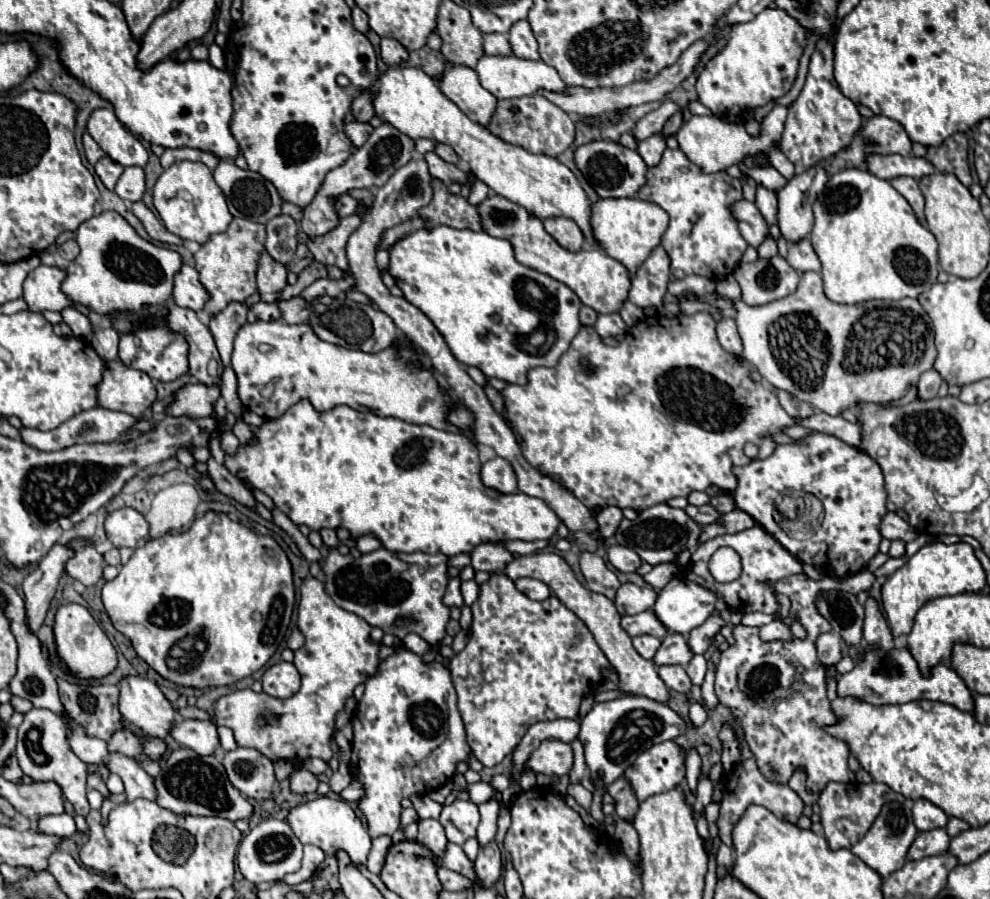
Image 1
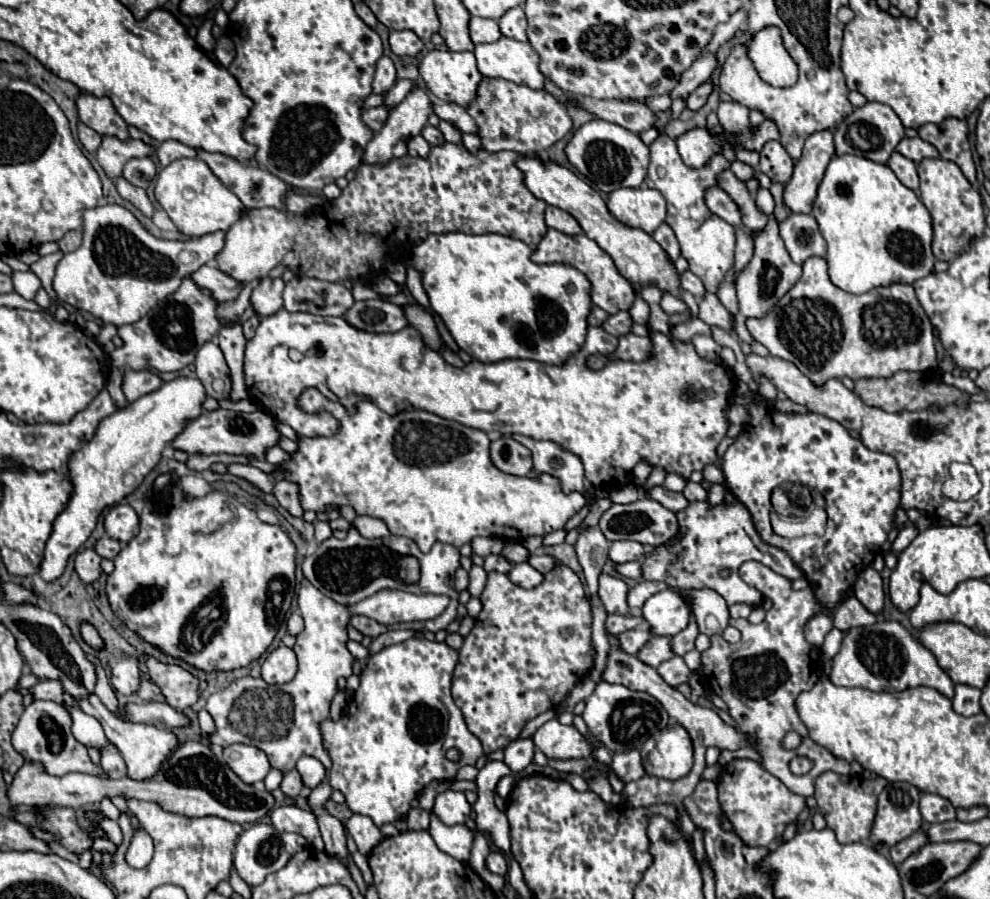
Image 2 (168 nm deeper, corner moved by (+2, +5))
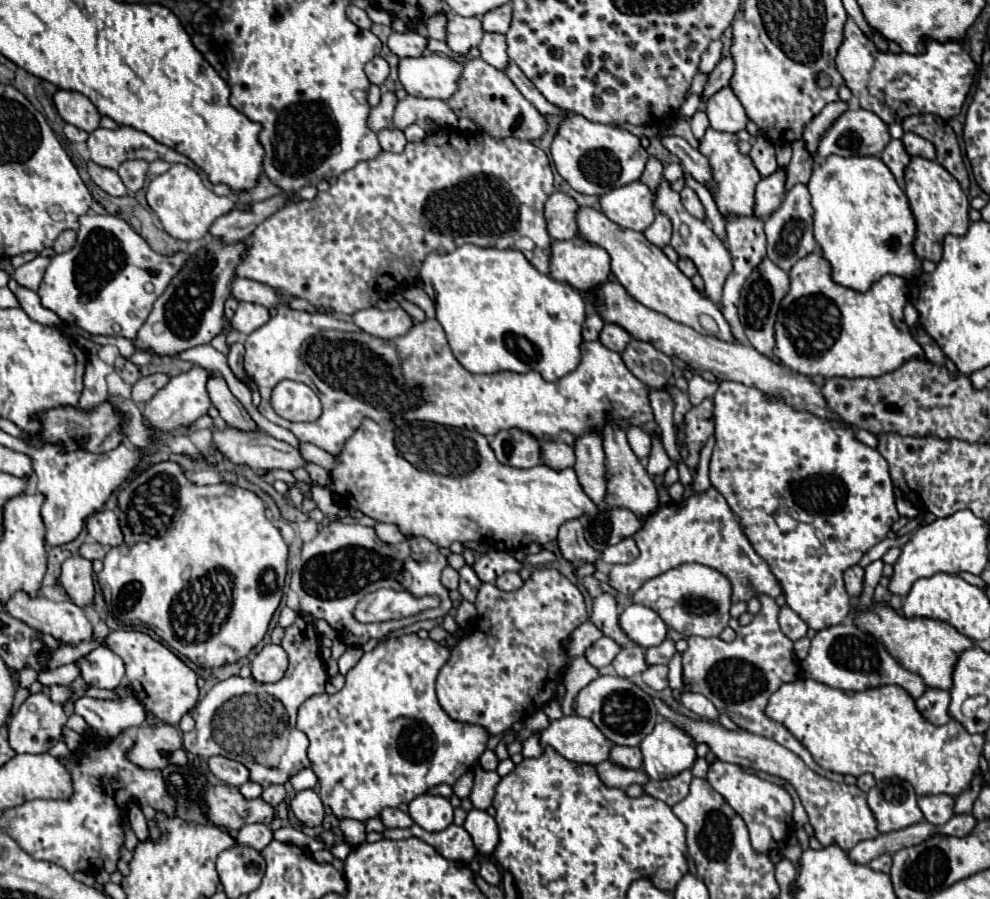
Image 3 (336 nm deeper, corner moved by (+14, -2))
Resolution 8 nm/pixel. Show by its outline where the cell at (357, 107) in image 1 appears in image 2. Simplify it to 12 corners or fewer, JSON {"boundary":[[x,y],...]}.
{"boundary":[[390,56],[376,62],[374,92],[384,94],[396,82]]}

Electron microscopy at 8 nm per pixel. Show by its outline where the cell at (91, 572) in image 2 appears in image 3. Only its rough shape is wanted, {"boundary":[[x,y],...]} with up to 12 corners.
{"boundary":[[74,555],[62,563],[60,583],[86,607],[94,599],[92,561]]}

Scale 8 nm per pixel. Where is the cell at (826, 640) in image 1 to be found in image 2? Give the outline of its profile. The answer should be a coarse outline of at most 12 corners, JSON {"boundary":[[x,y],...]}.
{"boundary":[[828,614],[812,616],[804,626],[810,644],[822,646],[832,628]]}

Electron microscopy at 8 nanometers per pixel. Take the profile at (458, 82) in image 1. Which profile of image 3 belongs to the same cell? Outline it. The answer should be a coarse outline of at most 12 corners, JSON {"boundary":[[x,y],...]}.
{"boundary":[[436,53],[400,59],[400,83],[412,97],[448,101],[464,61]]}

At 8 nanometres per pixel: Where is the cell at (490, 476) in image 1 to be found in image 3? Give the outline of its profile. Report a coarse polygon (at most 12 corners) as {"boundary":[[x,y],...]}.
{"boundary":[[524,431],[490,439],[496,459],[516,469],[540,463],[540,443]]}

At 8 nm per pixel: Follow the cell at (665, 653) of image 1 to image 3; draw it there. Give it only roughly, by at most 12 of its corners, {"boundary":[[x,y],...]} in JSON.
{"boundary":[[640,645],[624,647],[612,663],[620,677],[648,669]]}

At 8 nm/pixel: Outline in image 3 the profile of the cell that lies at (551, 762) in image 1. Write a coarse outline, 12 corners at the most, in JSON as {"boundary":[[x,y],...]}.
{"boundary":[[590,719],[550,721],[540,745],[568,761],[606,761],[612,747]]}

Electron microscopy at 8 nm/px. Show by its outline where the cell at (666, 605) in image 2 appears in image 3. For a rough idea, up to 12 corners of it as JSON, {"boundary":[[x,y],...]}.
{"boundary":[[632,603],[620,627],[644,649],[662,643],[668,631],[654,609]]}

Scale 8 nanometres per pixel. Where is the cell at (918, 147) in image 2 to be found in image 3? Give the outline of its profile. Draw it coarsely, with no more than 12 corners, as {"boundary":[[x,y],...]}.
{"boundary":[[904,133],[902,143],[910,157],[936,157],[930,141]]}

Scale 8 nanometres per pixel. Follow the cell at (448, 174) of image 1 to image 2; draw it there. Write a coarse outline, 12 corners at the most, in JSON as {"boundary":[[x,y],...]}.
{"boundary":[[418,134],[408,140],[408,154],[426,158],[430,144]]}

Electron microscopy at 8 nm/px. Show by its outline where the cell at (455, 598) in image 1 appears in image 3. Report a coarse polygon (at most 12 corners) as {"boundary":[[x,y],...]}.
{"boundary":[[450,565],[442,571],[442,585],[458,589],[458,573]]}

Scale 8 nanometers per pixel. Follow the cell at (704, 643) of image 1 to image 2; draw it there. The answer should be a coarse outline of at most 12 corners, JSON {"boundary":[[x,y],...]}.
{"boundary":[[690,620],[670,638],[672,652],[684,656],[694,648],[698,626]]}

